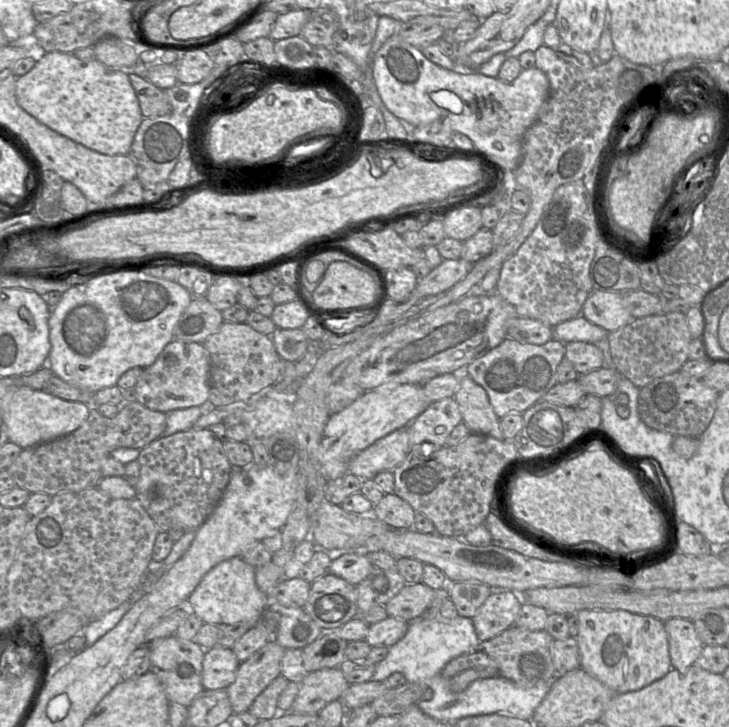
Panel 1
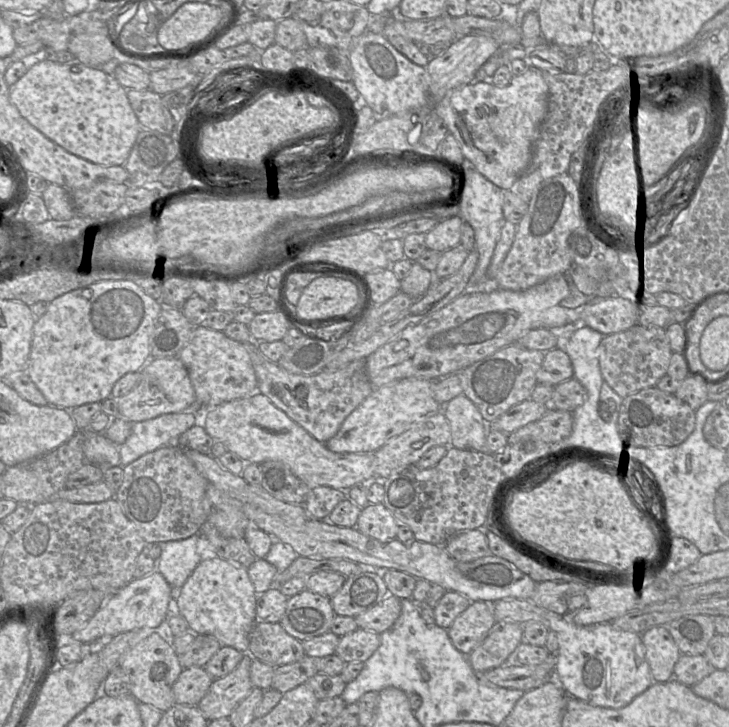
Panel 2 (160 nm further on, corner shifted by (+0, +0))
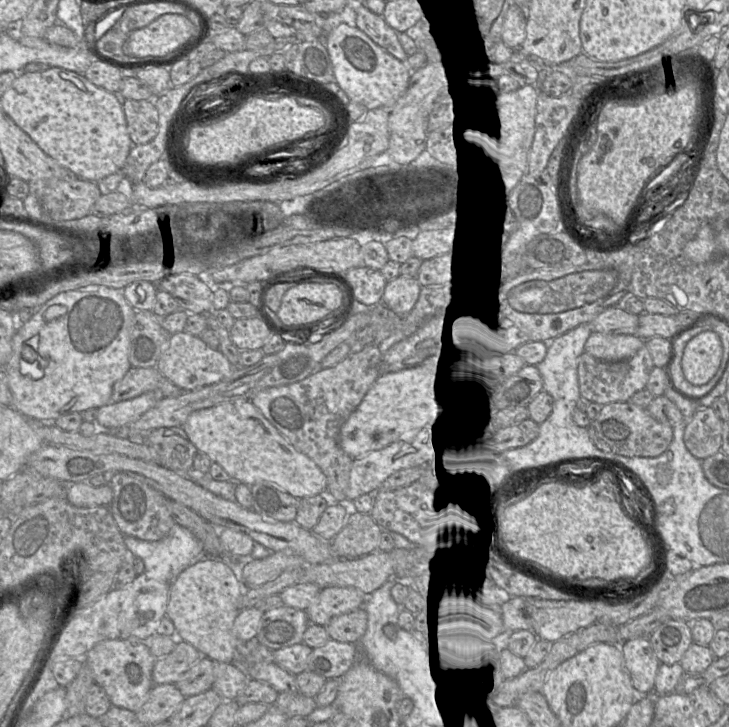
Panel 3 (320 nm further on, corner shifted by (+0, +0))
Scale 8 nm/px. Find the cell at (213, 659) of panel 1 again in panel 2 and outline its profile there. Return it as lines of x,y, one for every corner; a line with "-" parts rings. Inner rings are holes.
203,667
183,669
173,685
176,704
197,705
209,690
214,679

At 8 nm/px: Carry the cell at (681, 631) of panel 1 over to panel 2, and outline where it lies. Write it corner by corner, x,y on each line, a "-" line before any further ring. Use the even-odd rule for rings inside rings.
655,626
641,634
646,659
655,682
666,682
674,676
674,666
682,655
665,626

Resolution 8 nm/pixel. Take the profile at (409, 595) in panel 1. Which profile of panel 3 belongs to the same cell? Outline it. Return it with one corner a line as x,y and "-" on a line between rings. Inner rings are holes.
363,609
344,614
323,625
330,639
344,643
359,643
367,629
367,613

